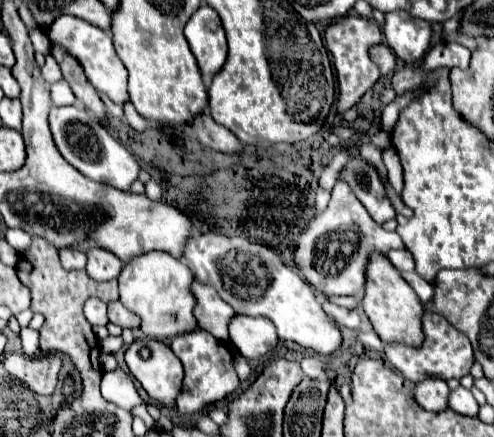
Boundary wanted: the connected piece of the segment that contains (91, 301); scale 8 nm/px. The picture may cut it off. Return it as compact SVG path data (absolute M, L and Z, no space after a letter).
M92 296L84 302L84 316L92 326L106 326L108 324L108 316L106 316L106 302L102 302L100 298Z

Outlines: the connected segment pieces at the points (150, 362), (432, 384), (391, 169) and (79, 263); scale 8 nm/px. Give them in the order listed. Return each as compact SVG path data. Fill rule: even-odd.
M150 338L134 340L126 350L126 364L152 400L166 408L174 406L176 394L182 386L184 370L168 344ZM144 346L150 348L150 358L146 360L140 356Z
M424 380L416 384L416 402L430 412L442 412L448 408L450 388L444 380Z
M390 148L390 150L384 152L384 164L386 164L386 170L388 170L390 186L396 190L396 194L400 194L402 188L404 188L404 180L402 180L402 164L400 164L398 152L396 152L394 148Z
M76 248L60 250L60 260L66 270L82 270L86 266L86 252Z

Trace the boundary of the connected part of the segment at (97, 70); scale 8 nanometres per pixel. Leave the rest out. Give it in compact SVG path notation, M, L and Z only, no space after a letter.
M60 14L48 26L46 34L48 34L52 44L60 44L70 56L74 56L80 62L86 78L90 80L90 84L98 92L106 94L114 104L120 104L120 106L124 106L130 100L128 90L126 90L126 68L120 62L120 58L116 56L112 36L108 32L104 32L102 28L98 28L98 26L94 26L94 24L90 24L82 18L76 18L76 16L70 16L70 14Z

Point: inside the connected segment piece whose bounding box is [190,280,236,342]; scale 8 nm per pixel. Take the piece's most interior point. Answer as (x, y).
(211, 312)

